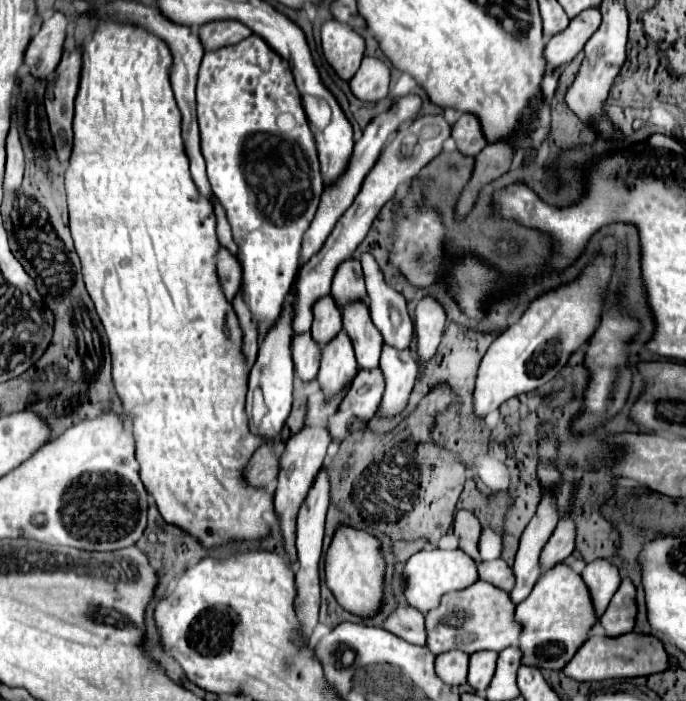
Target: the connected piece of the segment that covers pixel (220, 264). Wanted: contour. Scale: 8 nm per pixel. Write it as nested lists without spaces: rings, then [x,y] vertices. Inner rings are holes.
[[[225,248],[219,250],[217,258],[219,258],[217,260],[217,270],[219,270],[223,292],[225,292],[227,300],[233,300],[233,296],[237,294],[239,282],[241,282],[241,266],[237,264],[237,260]]]

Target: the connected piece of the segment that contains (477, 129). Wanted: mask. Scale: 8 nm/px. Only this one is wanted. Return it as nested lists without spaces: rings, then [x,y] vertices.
[[[461,114],[459,120],[453,124],[451,136],[457,144],[457,150],[465,156],[477,156],[487,144],[479,120],[473,114]]]

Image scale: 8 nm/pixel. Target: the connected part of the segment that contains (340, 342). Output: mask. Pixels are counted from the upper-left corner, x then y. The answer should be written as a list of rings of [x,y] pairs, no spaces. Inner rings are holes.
[[[345,330],[333,338],[333,342],[327,342],[321,350],[321,368],[317,374],[317,380],[321,384],[321,390],[331,398],[339,394],[347,382],[357,376],[359,366],[355,360],[353,344],[349,342],[349,336]]]

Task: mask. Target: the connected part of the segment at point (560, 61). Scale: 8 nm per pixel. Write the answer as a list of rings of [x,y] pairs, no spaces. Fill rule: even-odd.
[[[593,6],[593,10],[583,10],[577,14],[577,18],[571,20],[571,24],[557,36],[549,40],[545,46],[545,58],[547,58],[547,74],[553,72],[557,66],[569,64],[577,52],[583,50],[585,42],[593,36],[593,32],[601,24],[601,6]]]

